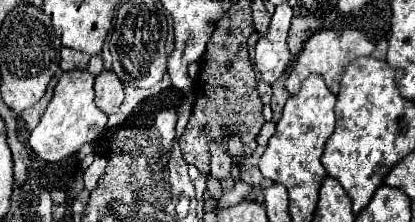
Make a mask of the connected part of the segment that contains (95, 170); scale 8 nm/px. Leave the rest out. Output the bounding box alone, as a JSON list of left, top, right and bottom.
[85,155,107,191]

